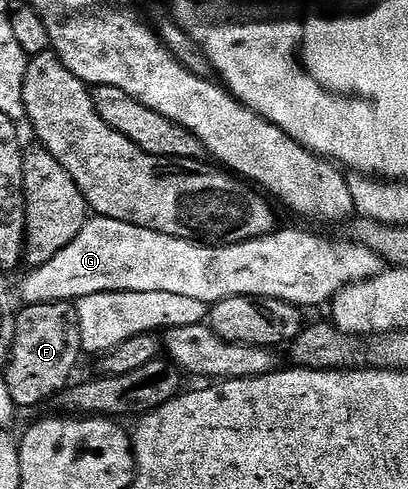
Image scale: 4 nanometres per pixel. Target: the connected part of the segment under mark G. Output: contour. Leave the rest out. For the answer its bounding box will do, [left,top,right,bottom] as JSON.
[19,216,387,308]

